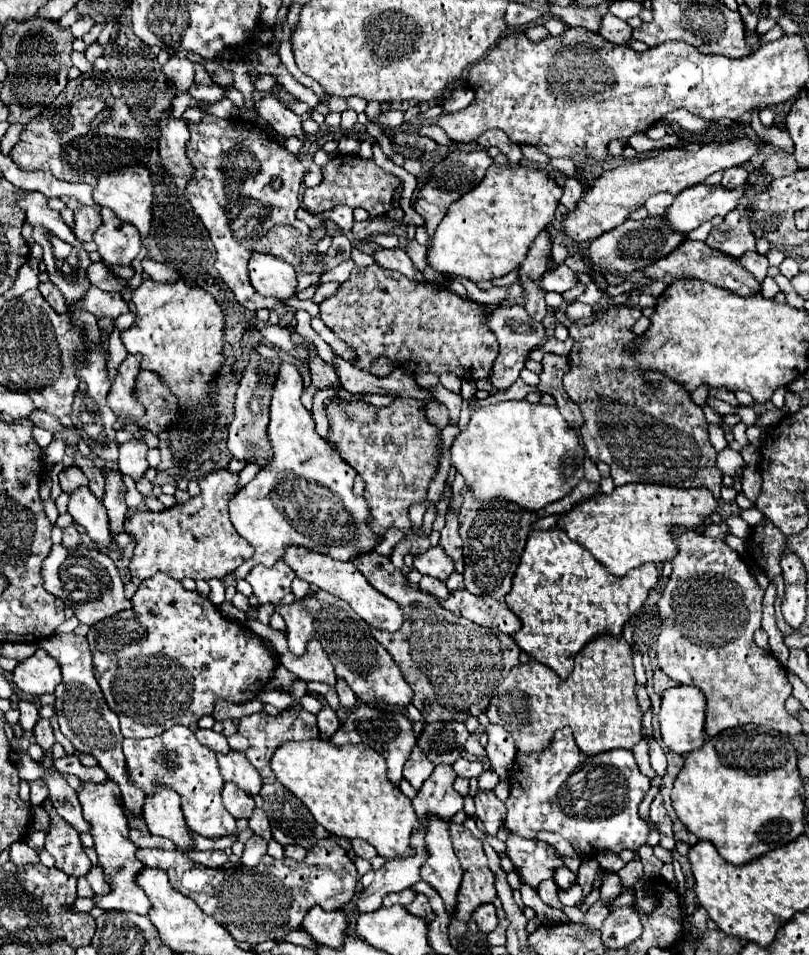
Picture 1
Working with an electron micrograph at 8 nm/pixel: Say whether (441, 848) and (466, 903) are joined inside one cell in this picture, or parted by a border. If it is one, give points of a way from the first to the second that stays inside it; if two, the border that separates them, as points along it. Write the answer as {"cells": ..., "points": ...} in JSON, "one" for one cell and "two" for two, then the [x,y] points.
{"cells":"two","points":[[448,823],[453,848],[455,854],[459,857],[460,865],[463,869],[463,879],[457,894],[457,907],[454,911],[454,917]]}

